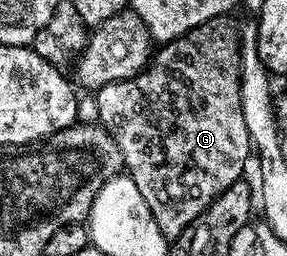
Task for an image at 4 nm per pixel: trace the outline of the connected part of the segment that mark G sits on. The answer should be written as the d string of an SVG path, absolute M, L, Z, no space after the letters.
M227 16L205 20L205 24L160 45L140 74L124 82L105 84L94 95L98 121L115 138L126 173L133 184L137 184L141 196L145 196L145 204L149 204L157 228L161 228L168 240L174 240L193 219L201 216L207 205L221 196L229 184L244 177L247 157L253 154L239 95L241 34L231 20Z

